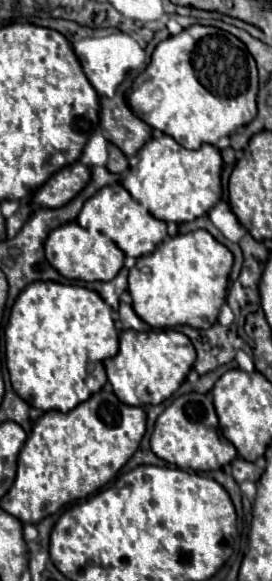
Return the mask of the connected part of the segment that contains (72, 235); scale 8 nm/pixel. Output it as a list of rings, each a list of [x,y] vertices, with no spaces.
[[[69,222],[51,230],[45,242],[45,256],[49,264],[59,270],[61,276],[85,280],[85,282],[93,282],[93,280],[107,282],[115,278],[115,274],[119,274],[119,270],[125,264],[125,254],[117,248],[113,240],[109,240],[101,232],[89,232],[81,228],[77,222]]]

